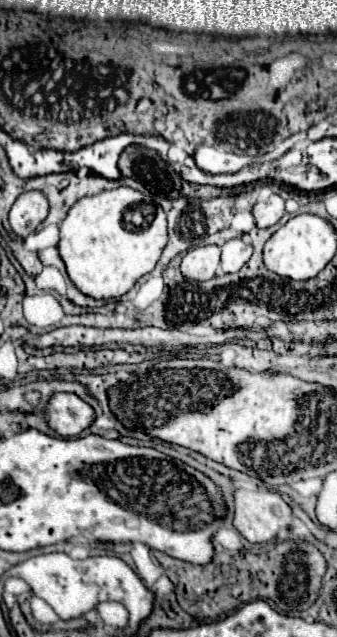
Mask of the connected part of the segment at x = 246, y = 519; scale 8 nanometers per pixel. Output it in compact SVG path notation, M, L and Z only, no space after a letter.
M234 488L232 524L248 542L270 542L280 528L292 526L292 512L276 492Z

